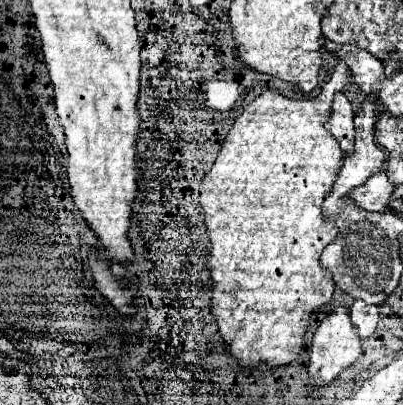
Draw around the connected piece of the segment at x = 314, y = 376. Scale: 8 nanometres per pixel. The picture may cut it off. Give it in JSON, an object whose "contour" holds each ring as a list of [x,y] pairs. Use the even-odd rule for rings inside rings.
{"contour":[[[337,307],[337,311],[327,315],[327,319],[315,331],[309,359],[309,385],[317,389],[331,385],[341,375],[341,371],[351,367],[359,359],[359,355],[361,355],[361,339],[355,327],[351,325],[349,311],[347,307]]]}

